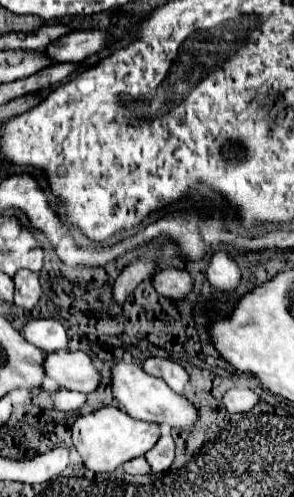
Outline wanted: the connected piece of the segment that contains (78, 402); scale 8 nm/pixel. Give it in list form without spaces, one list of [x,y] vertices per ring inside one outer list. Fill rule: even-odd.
[[[60,391],[54,395],[54,405],[62,411],[78,411],[86,405],[86,395],[76,391]]]

